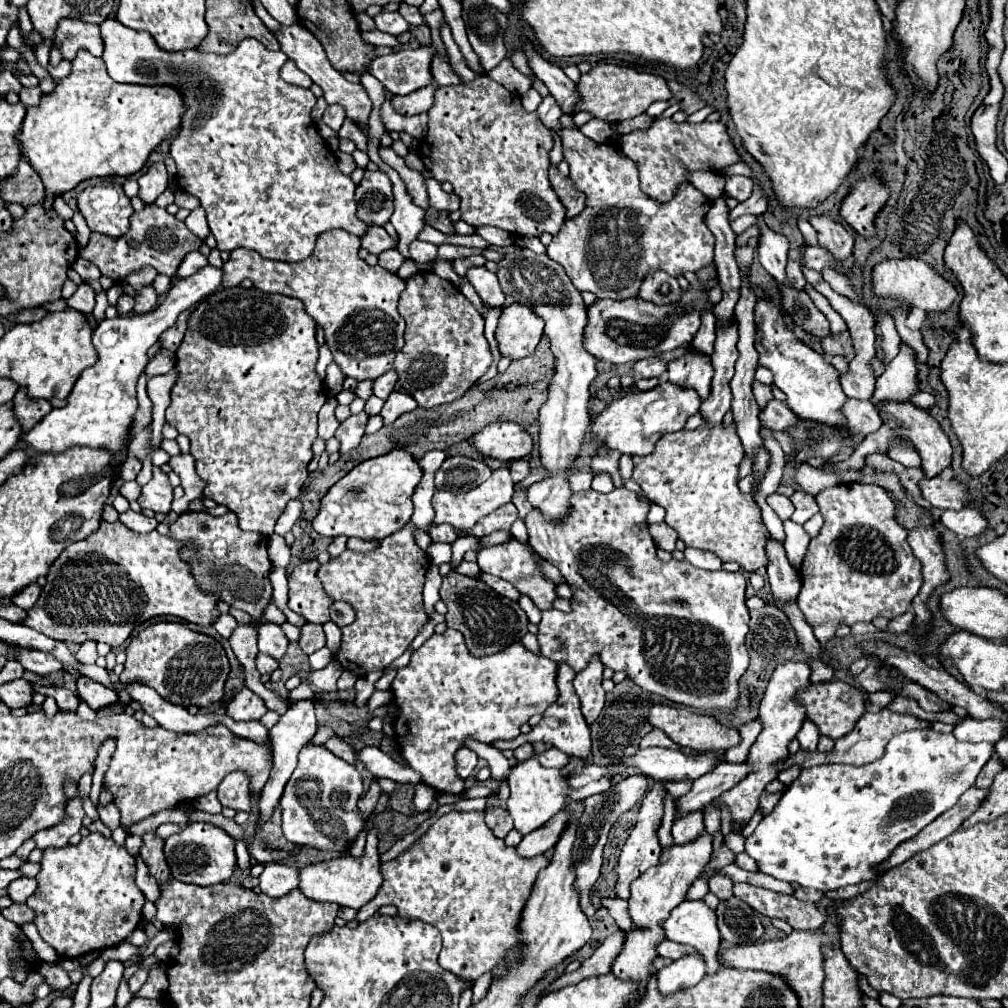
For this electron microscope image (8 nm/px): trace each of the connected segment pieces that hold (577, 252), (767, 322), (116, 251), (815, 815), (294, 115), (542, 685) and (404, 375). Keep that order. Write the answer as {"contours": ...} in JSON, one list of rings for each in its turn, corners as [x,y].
{"contours":[[[[571,128],[561,132],[561,142],[571,168],[569,176],[577,190],[587,196],[587,206],[579,216],[563,224],[563,230],[553,236],[547,254],[567,270],[579,292],[587,290],[597,298],[623,300],[637,296],[649,270],[665,270],[671,276],[681,276],[713,262],[715,236],[705,224],[711,200],[693,184],[679,186],[671,202],[659,204],[641,192],[637,164],[619,146],[597,144]]],[[[761,298],[755,306],[755,322],[761,330],[763,338],[761,344],[765,350],[759,350],[759,364],[769,368],[773,372],[773,384],[785,392],[789,408],[801,418],[801,420],[815,420],[821,424],[829,424],[837,430],[847,430],[845,418],[843,418],[843,404],[847,402],[847,396],[841,390],[839,372],[825,362],[823,354],[815,352],[813,348],[805,346],[793,330],[785,324],[781,308],[771,298]]],[[[147,204],[141,212],[135,212],[131,216],[131,228],[123,238],[107,238],[103,234],[91,234],[91,240],[85,248],[79,250],[83,258],[93,262],[103,276],[109,276],[117,282],[125,280],[127,274],[133,270],[139,270],[143,266],[153,266],[159,274],[167,274],[169,278],[175,276],[181,260],[187,252],[199,250],[203,244],[201,238],[197,238],[185,222],[177,220],[173,214],[169,214],[165,208],[159,208],[155,204]]],[[[927,728],[927,730],[909,730],[909,732],[903,732],[903,734],[897,734],[887,744],[883,756],[877,762],[871,762],[871,764],[865,764],[865,766],[821,764],[821,766],[815,766],[815,768],[807,768],[785,790],[785,794],[781,796],[781,800],[775,806],[775,810],[771,814],[767,814],[759,822],[759,826],[753,832],[753,836],[749,836],[745,840],[745,852],[757,862],[757,870],[759,872],[769,874],[769,876],[773,876],[777,880],[785,880],[785,882],[799,884],[799,886],[805,886],[805,888],[815,888],[815,890],[821,890],[821,892],[837,890],[837,888],[843,888],[847,884],[859,884],[859,882],[865,882],[865,880],[873,880],[873,878],[879,876],[879,866],[893,854],[893,850],[899,844],[903,844],[905,840],[917,836],[929,822],[933,822],[937,816],[941,816],[945,810],[949,810],[949,808],[953,808],[957,804],[959,796],[975,784],[977,774],[987,764],[987,760],[991,758],[991,754],[993,754],[993,744],[991,742],[981,742],[981,744],[975,744],[975,742],[973,744],[971,742],[959,742],[953,734],[939,734],[939,732],[931,730],[931,728]]],[[[107,18],[101,24],[101,38],[105,42],[105,52],[103,52],[103,60],[107,64],[107,72],[115,82],[125,82],[125,84],[147,84],[147,86],[171,86],[177,88],[183,96],[185,102],[185,114],[181,120],[181,132],[177,134],[177,138],[171,142],[171,158],[177,164],[177,186],[193,196],[199,198],[203,210],[207,212],[207,220],[209,220],[209,228],[217,240],[217,250],[221,252],[233,252],[235,248],[247,248],[247,250],[255,250],[257,254],[261,254],[267,260],[281,260],[281,262],[301,262],[303,258],[307,258],[313,248],[315,248],[315,240],[319,238],[319,234],[333,230],[333,228],[343,228],[351,234],[365,234],[369,230],[369,226],[357,216],[357,206],[355,206],[355,184],[351,182],[349,176],[345,176],[339,168],[337,168],[337,158],[335,154],[327,148],[325,140],[319,136],[317,126],[313,126],[311,120],[311,110],[317,102],[317,98],[313,96],[311,90],[307,88],[299,88],[293,84],[287,84],[281,76],[279,70],[285,64],[287,56],[279,50],[279,52],[271,52],[267,50],[261,42],[257,42],[255,38],[245,38],[243,42],[239,42],[239,46],[227,54],[227,56],[219,56],[219,54],[207,54],[201,50],[179,50],[179,52],[163,52],[159,50],[159,46],[155,46],[155,40],[151,38],[151,34],[147,32],[139,32],[139,30],[129,30],[127,26],[119,24],[119,20],[115,18]]],[[[445,630],[445,634],[431,636],[419,650],[413,652],[411,662],[397,670],[391,692],[397,704],[395,736],[399,742],[401,756],[407,764],[423,776],[423,782],[435,790],[459,794],[465,782],[455,772],[455,752],[463,746],[465,738],[491,744],[493,740],[513,740],[519,736],[519,726],[525,724],[533,714],[543,714],[559,696],[555,686],[555,662],[549,658],[529,652],[523,644],[501,650],[487,658],[473,658],[465,646],[463,634],[457,630]]],[[[419,272],[407,280],[407,288],[399,298],[399,312],[407,322],[407,330],[405,346],[397,352],[395,358],[395,372],[399,376],[399,384],[417,400],[421,408],[453,402],[485,374],[491,364],[491,350],[483,336],[485,322],[477,308],[459,292],[457,286],[439,278],[435,272]]]]}

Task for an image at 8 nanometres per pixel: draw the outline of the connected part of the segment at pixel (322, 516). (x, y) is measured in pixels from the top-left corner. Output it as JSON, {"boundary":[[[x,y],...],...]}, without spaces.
{"boundary":[[[395,448],[385,456],[365,460],[333,484],[325,498],[321,498],[319,514],[311,520],[313,530],[327,538],[343,534],[363,540],[383,540],[409,522],[413,514],[411,496],[421,476],[423,472],[419,464],[407,454],[407,450]]]}

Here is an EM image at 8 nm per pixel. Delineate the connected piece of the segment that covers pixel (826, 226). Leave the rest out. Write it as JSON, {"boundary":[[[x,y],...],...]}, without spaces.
{"boundary":[[[819,214],[819,216],[811,216],[809,222],[813,224],[813,228],[817,230],[817,242],[821,248],[829,250],[835,254],[835,258],[843,260],[853,252],[853,234],[849,230],[849,226],[843,226],[841,222],[833,220],[829,214]]]}

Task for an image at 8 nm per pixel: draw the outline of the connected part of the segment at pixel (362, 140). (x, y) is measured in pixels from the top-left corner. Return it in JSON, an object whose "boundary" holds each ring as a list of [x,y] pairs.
{"boundary":[[[345,120],[345,124],[343,124],[343,126],[341,126],[341,130],[339,130],[339,136],[353,140],[353,142],[357,144],[357,148],[359,148],[359,150],[367,152],[367,138],[365,138],[365,134],[361,132],[361,128],[359,128],[355,122]]]}

